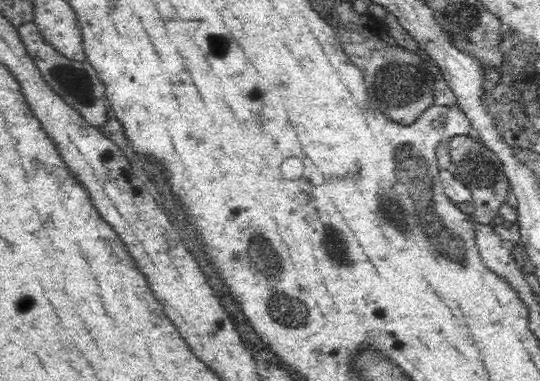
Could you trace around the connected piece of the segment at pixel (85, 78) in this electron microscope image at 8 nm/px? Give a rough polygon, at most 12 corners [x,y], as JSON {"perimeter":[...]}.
{"perimeter":[[34,22],[16,30],[51,89],[88,124],[106,124],[104,83],[60,54]]}

